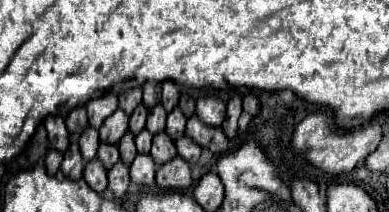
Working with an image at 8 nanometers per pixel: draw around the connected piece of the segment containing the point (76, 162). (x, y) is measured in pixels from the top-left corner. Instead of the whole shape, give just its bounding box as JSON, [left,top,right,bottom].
[61,142,85,180]

